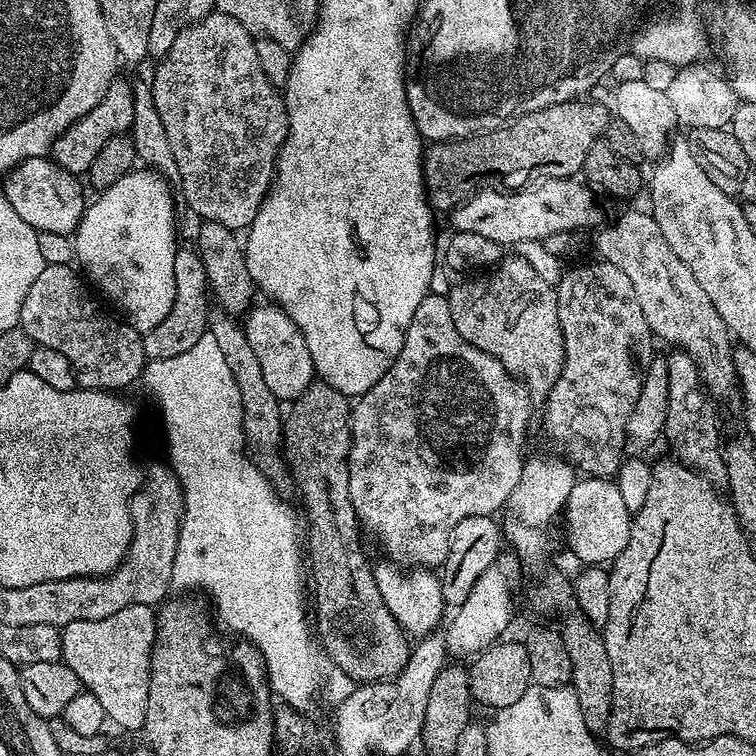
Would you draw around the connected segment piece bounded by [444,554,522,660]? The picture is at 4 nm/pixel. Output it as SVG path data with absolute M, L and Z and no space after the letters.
M502 554L495 563L482 572L478 581L466 601L455 609L455 616L445 625L444 636L446 651L455 659L463 660L475 656L491 644L497 643L512 620L514 600L511 596L512 588L516 584L522 566L515 555Z

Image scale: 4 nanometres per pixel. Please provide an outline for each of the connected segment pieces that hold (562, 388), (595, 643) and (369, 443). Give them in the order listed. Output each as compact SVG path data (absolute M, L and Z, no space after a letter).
M607 262L595 263L568 268L559 284L555 285L558 322L564 339L564 361L562 374L558 374L558 382L554 382L542 407L544 432L561 448L563 458L585 477L612 478L626 459L627 423L642 393L647 367L654 357L654 337L642 314L642 306L638 306L638 294L634 294L630 278L626 278L618 266Z
M548 576L537 586L532 600L540 612L572 612L565 618L564 625L559 625L558 628L562 642L566 646L566 654L570 654L570 686L578 694L578 706L582 706L582 718L586 718L586 726L594 734L607 733L612 713L614 674L601 631L588 623L583 613L577 610L573 581L569 577Z
M427 295L422 298L422 302L418 302L418 310L414 310L414 314L410 318L410 326L406 330L406 338L402 342L402 350L398 354L398 358L390 366L390 370L386 370L386 374L382 374L382 378L378 382L374 382L374 386L370 386L370 390L366 390L364 396L359 397L351 405L352 409L352 445L348 451L348 477L350 478L350 502L356 511L357 521L365 533L373 532L376 540L389 552L393 561L399 562L404 566L419 566L429 570L435 569L437 566L443 565L445 558L448 557L448 548L452 545L452 531L454 526L458 526L458 522L462 522L462 518L470 518L471 516L492 516L496 514L499 508L503 509L508 503L511 491L518 484L519 476L523 472L526 461L526 453L524 454L524 439L528 436L528 419L532 416L532 407L534 401L528 392L528 388L521 381L511 376L506 370L506 366L502 366L502 362L498 362L498 358L490 358L490 354L486 354L482 350L478 350L470 342L466 342L466 338L462 338L462 334L458 334L458 329L454 327L454 318L450 318L450 306L448 305L447 296Z

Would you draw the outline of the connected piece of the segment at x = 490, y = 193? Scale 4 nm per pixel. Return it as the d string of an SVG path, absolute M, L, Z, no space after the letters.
M567 176L562 179L546 179L531 185L525 189L504 190L484 189L467 197L460 205L457 205L451 213L452 228L458 232L485 235L494 242L505 246L519 246L523 241L538 240L544 242L550 235L562 232L572 232L576 228L593 228L601 225L602 214L593 198L593 191L583 181Z

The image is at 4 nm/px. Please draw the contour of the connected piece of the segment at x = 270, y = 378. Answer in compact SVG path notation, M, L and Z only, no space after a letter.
M264 302L261 308L253 307L243 317L242 327L246 334L246 342L254 349L258 363L262 366L262 375L266 378L266 386L282 402L297 400L306 391L316 376L316 367L310 358L310 349L306 346L306 338L292 319L271 302Z

